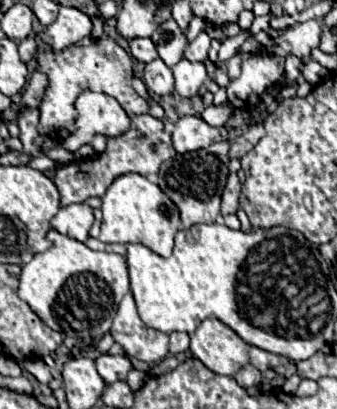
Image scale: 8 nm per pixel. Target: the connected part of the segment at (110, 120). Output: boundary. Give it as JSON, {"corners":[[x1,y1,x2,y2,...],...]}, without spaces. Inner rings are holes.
{"corners":[[82,92,76,100,76,110,78,118,74,130,62,140,62,148,68,152,78,152,82,146,90,144,94,136,120,136,130,126,128,114,106,94]]}

